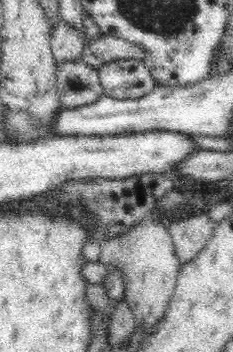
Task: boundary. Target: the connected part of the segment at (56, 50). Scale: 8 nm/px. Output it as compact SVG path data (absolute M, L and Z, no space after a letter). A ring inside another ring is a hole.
M57 21L50 31L51 49L56 62L65 60L79 60L82 49L87 45L87 37L83 31L74 29L66 21Z

